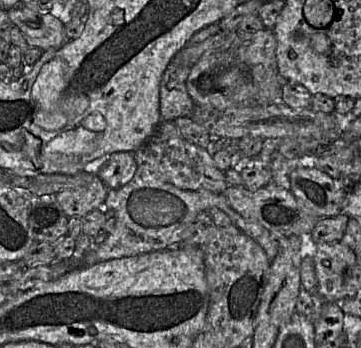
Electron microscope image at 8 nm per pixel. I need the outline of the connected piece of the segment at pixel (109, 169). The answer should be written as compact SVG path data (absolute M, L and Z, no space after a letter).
M115 152L108 156L97 175L109 189L116 189L127 184L134 176L138 164L133 152Z

